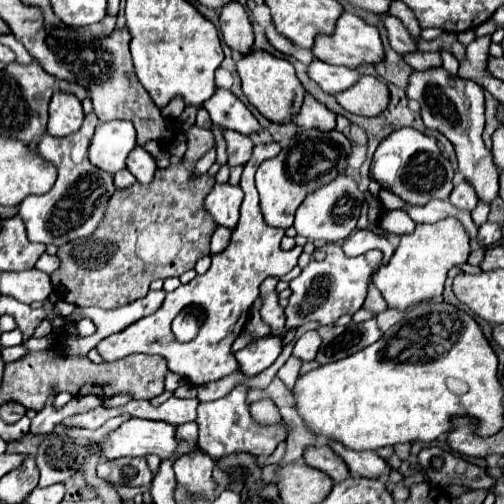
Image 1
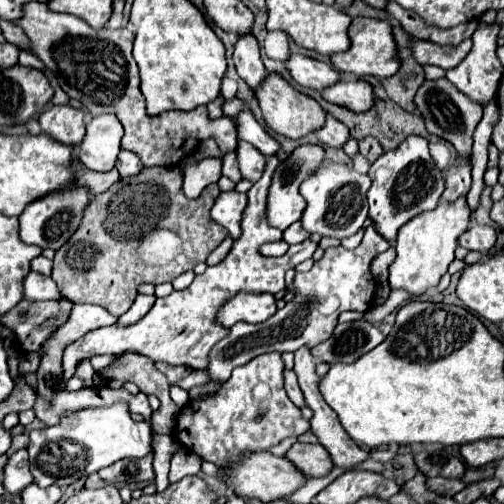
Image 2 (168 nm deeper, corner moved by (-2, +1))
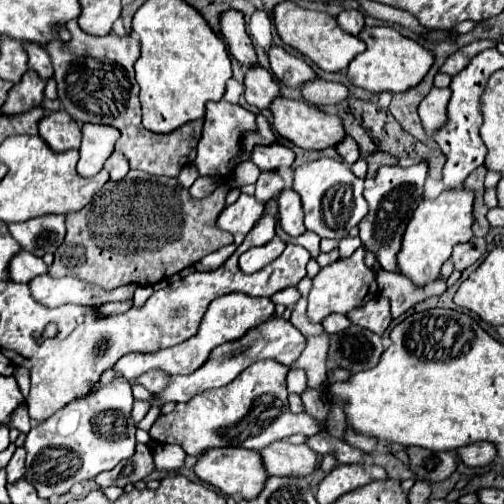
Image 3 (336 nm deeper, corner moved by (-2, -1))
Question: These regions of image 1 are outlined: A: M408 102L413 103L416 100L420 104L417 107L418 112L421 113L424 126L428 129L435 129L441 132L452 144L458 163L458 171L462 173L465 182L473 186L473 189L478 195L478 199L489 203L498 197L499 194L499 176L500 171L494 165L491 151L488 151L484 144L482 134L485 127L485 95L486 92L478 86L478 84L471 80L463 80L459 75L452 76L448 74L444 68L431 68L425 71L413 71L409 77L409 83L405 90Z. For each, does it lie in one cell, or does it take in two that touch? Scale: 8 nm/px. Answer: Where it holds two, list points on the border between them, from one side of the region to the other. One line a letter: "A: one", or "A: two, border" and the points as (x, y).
A: one

